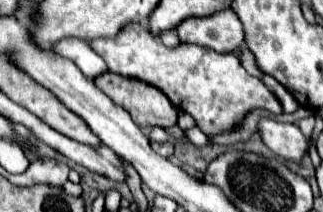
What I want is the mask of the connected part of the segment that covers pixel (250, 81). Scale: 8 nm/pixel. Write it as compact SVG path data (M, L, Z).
M141 23L123 27L115 39L93 39L89 45L103 57L109 71L143 79L159 87L171 103L189 113L197 127L209 137L235 131L253 109L265 109L273 115L283 113L279 99L259 77L245 71L235 53L215 53L207 47L187 43L167 49L159 39L151 39L151 35L147 35L147 27Z

